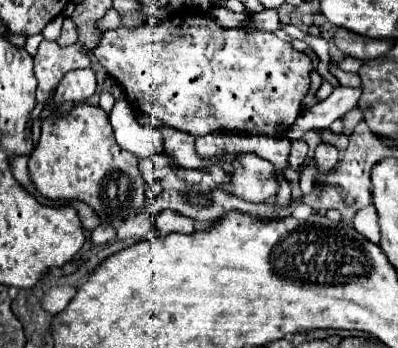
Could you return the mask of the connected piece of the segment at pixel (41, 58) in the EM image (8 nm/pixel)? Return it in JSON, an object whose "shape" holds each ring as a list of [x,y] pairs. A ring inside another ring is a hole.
{"shape":[[[43,39],[33,63],[35,63],[35,77],[39,81],[37,101],[47,101],[51,91],[59,85],[65,73],[89,67],[89,57],[81,51],[77,43],[61,49],[57,43]]]}

